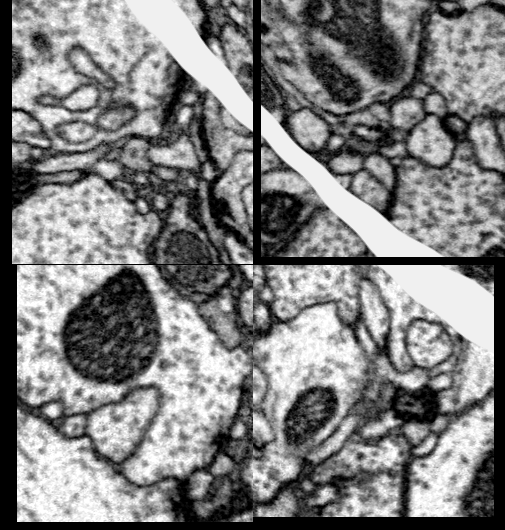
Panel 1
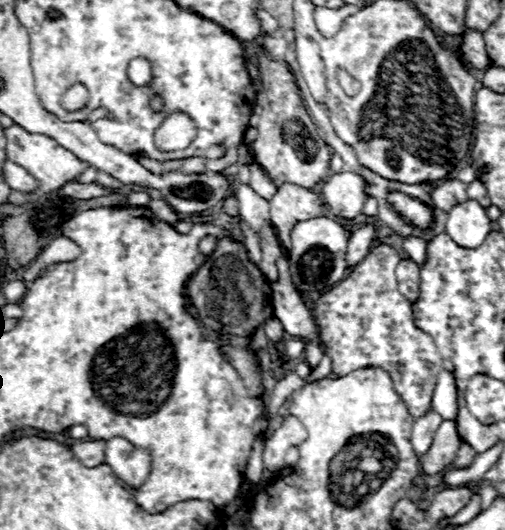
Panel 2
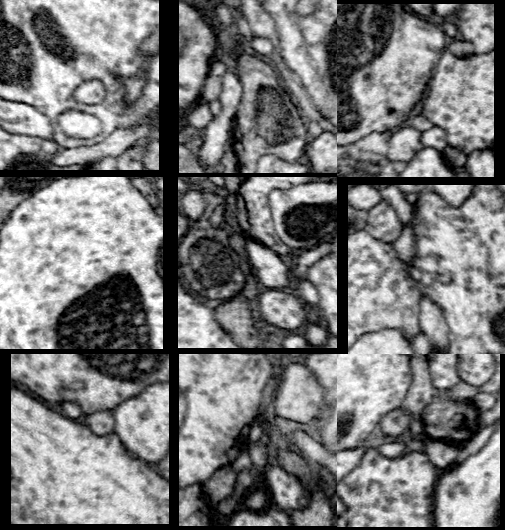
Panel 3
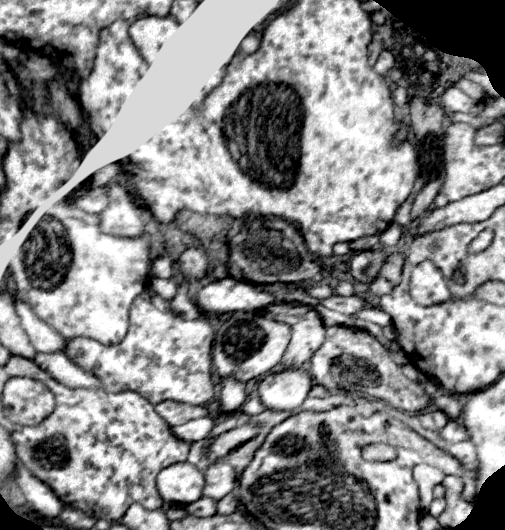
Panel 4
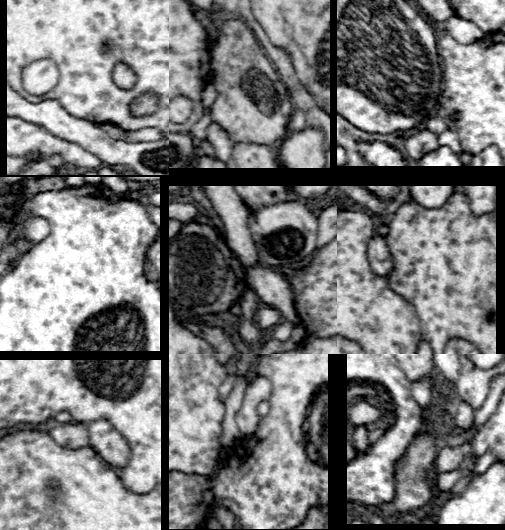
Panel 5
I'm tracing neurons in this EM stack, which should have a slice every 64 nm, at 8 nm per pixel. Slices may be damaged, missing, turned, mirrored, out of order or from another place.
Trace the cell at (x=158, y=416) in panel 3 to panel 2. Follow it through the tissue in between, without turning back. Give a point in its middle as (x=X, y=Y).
(x=133, y=465)

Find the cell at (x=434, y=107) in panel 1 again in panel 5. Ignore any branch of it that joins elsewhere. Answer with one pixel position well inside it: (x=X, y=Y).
(x=448, y=139)

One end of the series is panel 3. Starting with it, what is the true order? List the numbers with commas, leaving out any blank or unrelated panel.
3, 1, 4, 2, 5

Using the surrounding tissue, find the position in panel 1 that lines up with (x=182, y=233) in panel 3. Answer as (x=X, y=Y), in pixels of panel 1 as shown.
(x=155, y=234)

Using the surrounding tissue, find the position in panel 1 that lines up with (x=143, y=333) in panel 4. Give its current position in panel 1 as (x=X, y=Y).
(x=300, y=294)

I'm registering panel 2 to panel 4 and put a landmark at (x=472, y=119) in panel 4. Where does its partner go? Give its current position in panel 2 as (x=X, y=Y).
(x=1, y=197)

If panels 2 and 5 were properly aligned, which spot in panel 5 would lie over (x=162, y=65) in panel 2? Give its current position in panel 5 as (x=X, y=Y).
(x=129, y=39)

